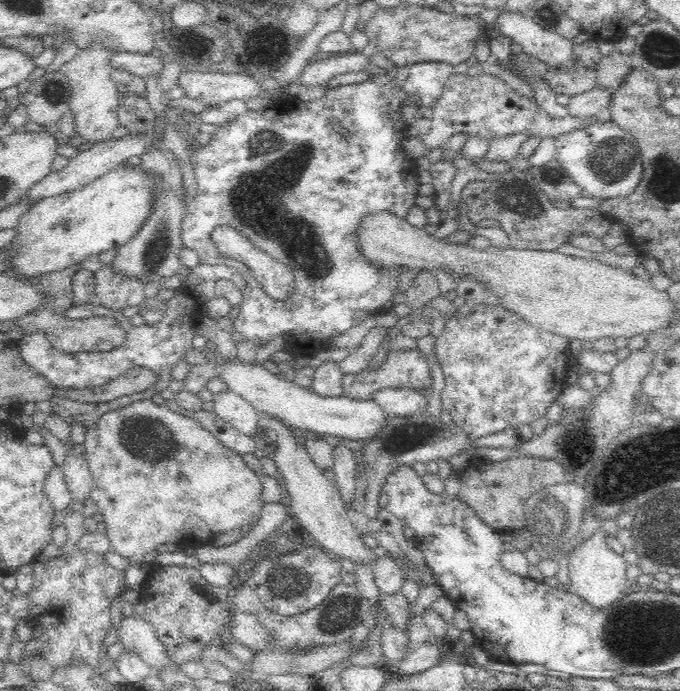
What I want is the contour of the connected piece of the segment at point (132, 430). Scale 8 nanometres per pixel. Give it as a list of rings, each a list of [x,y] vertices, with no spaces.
[[[140,400],[106,413],[100,417],[94,427],[90,427],[85,431],[84,455],[89,466],[92,478],[93,489],[91,498],[98,506],[98,512],[103,516],[104,524],[106,524],[106,534],[110,540],[112,551],[118,553],[122,558],[127,559],[131,564],[139,563],[149,552],[153,552],[156,546],[160,544],[175,543],[177,546],[185,546],[191,544],[194,548],[202,548],[213,544],[214,539],[220,534],[238,530],[247,535],[256,525],[258,519],[263,513],[264,505],[267,503],[262,498],[264,485],[262,482],[262,472],[252,469],[242,455],[226,448],[211,432],[208,432],[197,420],[187,417],[182,411],[167,410],[164,406],[157,406],[150,400]]]

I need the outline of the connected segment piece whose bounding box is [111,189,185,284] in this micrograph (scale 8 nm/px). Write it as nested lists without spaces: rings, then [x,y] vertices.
[[[164,189],[163,193],[159,194],[159,199],[147,223],[144,223],[144,226],[130,244],[124,244],[124,247],[119,248],[118,256],[111,264],[118,271],[122,271],[130,277],[140,277],[146,283],[158,284],[162,278],[177,275],[181,268],[179,251],[183,248],[183,245],[180,238],[180,224],[184,210],[185,205],[180,203],[175,191]]]

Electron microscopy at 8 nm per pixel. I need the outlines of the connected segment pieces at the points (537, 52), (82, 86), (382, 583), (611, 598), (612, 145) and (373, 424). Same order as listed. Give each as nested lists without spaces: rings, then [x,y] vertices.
[[[498,8],[491,29],[498,29],[513,44],[522,46],[530,57],[552,66],[570,66],[574,43],[542,28],[524,12]]]
[[[102,41],[92,42],[88,48],[80,49],[70,62],[59,68],[69,80],[71,88],[69,107],[74,112],[77,136],[87,141],[99,143],[108,140],[112,131],[119,126],[117,108],[121,94],[111,77],[114,70],[113,56],[119,52],[120,50],[111,48]]]
[[[380,551],[379,559],[373,566],[376,586],[381,594],[392,596],[401,592],[405,574],[398,561]]]
[[[601,528],[581,546],[576,547],[569,556],[569,575],[571,578],[572,592],[580,599],[590,604],[593,609],[602,610],[622,600],[633,591],[628,585],[628,564],[622,555],[617,555],[606,543],[608,534]]]
[[[598,117],[594,122],[588,119],[588,124],[557,136],[555,145],[557,161],[579,186],[584,198],[596,199],[598,203],[624,198],[630,196],[642,180],[644,165],[638,162],[640,150],[636,139],[609,117]]]
[[[234,361],[233,363],[219,364],[222,369],[223,381],[228,389],[243,397],[256,411],[264,417],[272,417],[284,423],[287,427],[300,434],[306,430],[316,434],[327,434],[337,438],[364,441],[374,438],[386,424],[388,416],[384,414],[378,404],[372,400],[351,400],[340,396],[321,396],[310,389],[301,388],[294,382],[280,379],[261,364],[248,365]]]

